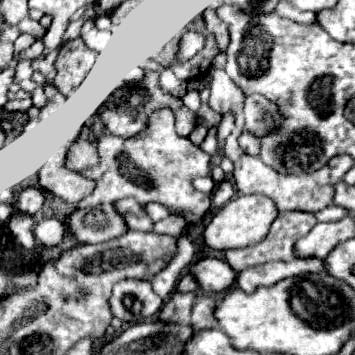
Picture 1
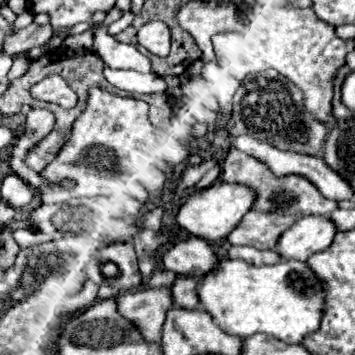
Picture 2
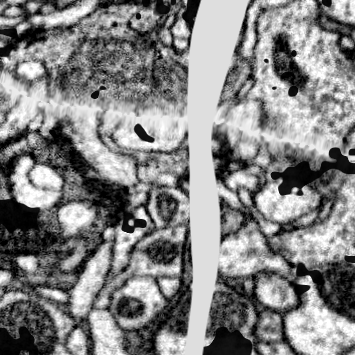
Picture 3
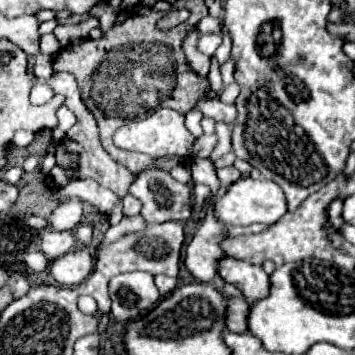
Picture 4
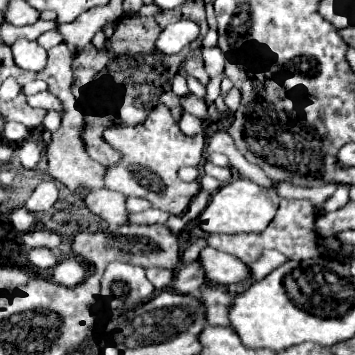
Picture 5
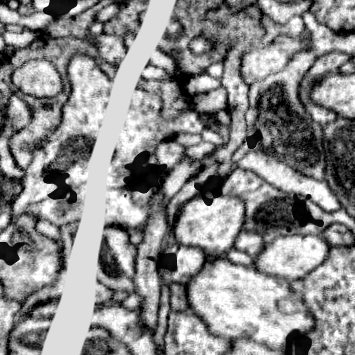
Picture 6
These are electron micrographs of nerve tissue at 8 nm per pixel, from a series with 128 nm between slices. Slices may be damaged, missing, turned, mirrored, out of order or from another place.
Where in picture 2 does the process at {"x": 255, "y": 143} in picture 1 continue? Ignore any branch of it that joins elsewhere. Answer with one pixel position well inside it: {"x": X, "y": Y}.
{"x": 282, "y": 163}

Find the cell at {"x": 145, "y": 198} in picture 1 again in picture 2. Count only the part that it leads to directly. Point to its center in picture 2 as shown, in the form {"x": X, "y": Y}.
{"x": 108, "y": 148}

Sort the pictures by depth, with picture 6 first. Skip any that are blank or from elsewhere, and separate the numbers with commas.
6, 2, 1, 5, 4, 3

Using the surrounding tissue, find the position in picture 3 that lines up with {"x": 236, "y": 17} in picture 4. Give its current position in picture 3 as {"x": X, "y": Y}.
{"x": 250, "y": 18}

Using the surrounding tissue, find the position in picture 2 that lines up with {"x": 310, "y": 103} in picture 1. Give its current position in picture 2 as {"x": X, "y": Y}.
{"x": 307, "y": 88}

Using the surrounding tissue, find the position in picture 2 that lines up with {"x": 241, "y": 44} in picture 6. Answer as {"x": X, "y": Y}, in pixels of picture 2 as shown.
{"x": 226, "y": 48}

